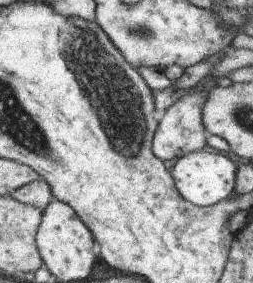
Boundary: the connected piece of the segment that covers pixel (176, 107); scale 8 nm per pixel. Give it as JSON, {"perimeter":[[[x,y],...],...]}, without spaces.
{"perimeter":[[[212,80],[199,83],[194,91],[190,91],[180,100],[166,110],[162,120],[157,125],[151,150],[164,164],[172,164],[186,154],[202,151],[207,144],[208,135],[201,122],[201,111],[207,94],[218,85]]]}

